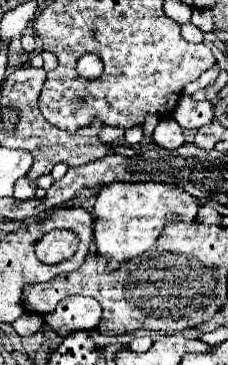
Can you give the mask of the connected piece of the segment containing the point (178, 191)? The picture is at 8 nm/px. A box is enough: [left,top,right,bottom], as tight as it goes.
[95,181,199,269]

